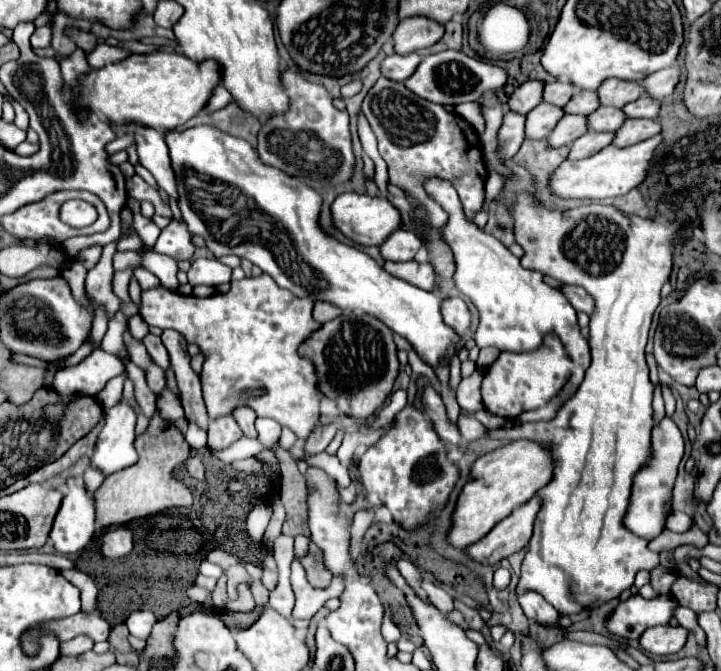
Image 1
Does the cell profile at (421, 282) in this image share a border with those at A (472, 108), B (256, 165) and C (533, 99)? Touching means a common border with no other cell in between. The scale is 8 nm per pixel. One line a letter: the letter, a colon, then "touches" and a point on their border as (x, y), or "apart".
A: apart
B: touches (406, 281)
C: apart

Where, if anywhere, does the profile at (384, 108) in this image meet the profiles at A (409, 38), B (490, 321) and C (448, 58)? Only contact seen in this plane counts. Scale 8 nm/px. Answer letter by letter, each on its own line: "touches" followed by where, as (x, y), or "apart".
A: apart
B: touches (440, 204)
C: touches (422, 97)

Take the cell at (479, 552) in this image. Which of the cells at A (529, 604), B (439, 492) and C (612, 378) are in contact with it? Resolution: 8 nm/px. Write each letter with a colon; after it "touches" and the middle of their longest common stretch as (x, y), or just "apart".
A: apart
B: apart
C: touches (536, 518)

